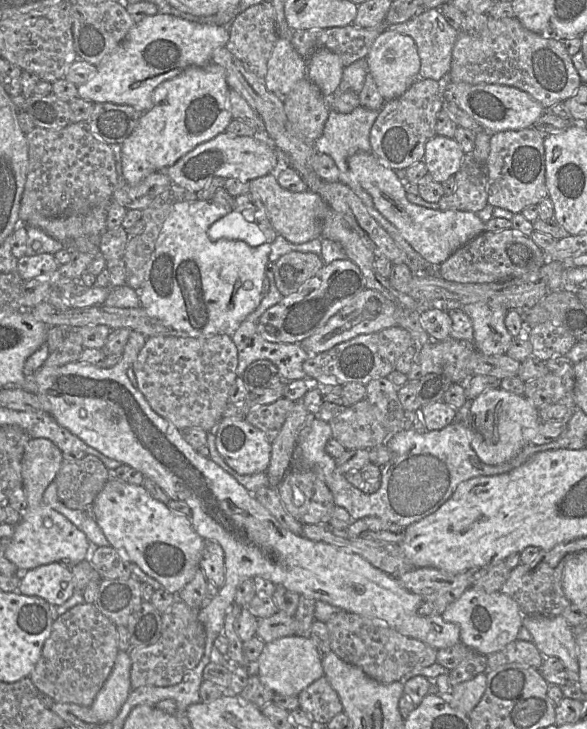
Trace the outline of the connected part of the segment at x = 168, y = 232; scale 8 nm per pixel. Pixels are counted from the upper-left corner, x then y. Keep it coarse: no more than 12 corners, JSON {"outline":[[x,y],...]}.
{"outline":[[182,202],[140,306],[181,337],[231,334],[271,245],[208,236],[231,211]]}

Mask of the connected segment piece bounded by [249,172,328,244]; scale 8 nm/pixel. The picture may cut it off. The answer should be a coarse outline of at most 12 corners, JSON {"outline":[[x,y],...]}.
{"outline":[[276,172],[250,181],[278,235],[320,238],[328,206],[308,190],[282,188]]}

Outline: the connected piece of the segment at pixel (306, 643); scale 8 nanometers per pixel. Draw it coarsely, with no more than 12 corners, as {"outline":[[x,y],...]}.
{"outline":[[310,637],[265,644],[261,682],[298,696],[324,676],[322,653]]}

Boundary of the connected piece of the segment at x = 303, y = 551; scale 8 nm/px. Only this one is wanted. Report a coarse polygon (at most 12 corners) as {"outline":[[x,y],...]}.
{"outline":[[110,368],[34,374],[45,412],[191,509],[225,554],[223,632],[261,576],[437,650],[457,624],[356,553],[296,535]]}

